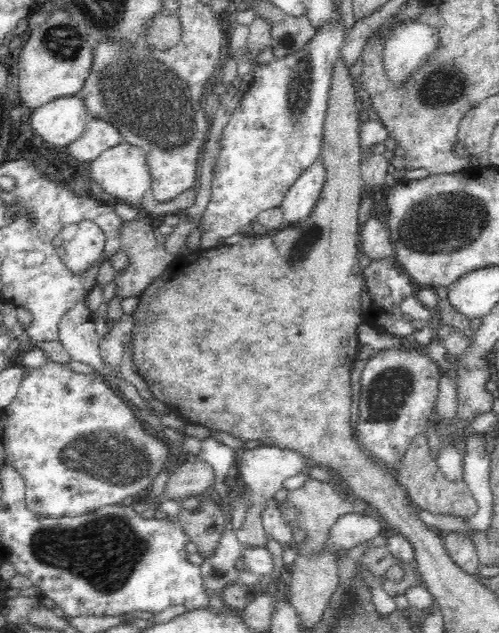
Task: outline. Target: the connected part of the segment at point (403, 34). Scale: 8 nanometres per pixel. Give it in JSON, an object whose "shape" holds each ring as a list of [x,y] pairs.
{"shape":[[[403,24],[391,30],[383,48],[384,70],[397,87],[425,64],[440,46],[438,32],[428,24]]]}

